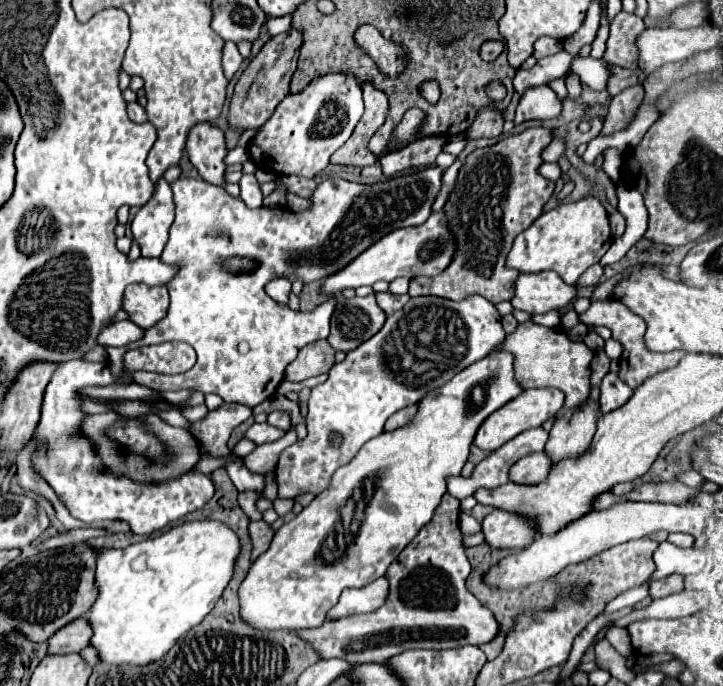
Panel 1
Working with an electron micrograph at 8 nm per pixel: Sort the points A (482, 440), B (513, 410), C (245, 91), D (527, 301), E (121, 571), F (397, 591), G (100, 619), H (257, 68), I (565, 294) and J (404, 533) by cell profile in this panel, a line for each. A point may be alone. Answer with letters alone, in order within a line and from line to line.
A B
C H
D I
E G
F
J

